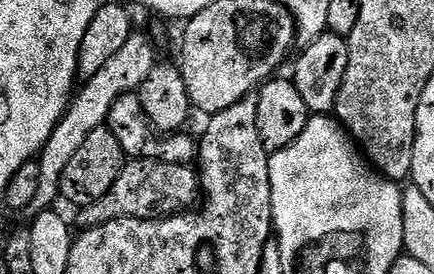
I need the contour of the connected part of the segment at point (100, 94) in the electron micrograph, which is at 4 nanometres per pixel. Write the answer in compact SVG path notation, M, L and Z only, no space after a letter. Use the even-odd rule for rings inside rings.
M135 31L127 39L125 46L99 71L99 75L84 82L81 87L83 89L80 88L70 100L69 108L65 110L55 131L51 131L51 139L47 139L36 158L39 167L39 191L35 194L35 203L31 203L28 210L30 214L44 213L56 206L53 204L61 197L61 176L63 171L67 171L67 163L71 163L71 158L78 153L79 147L83 147L87 135L108 122L109 112L111 107L115 107L115 101L125 93L136 93L158 63L159 57L153 50L152 39L144 37L141 31Z

